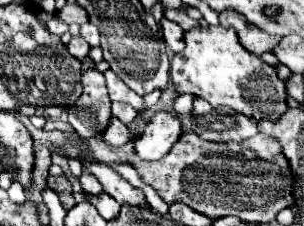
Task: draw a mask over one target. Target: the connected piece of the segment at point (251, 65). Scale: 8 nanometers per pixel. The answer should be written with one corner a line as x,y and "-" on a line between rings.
199,28
191,30
185,34
185,50
177,54
171,62
171,82
179,94
193,94
203,100
207,100
211,106
229,106
235,112
257,120
263,118
281,118
287,112
287,92
285,84
277,78
277,72
273,66
265,64
261,58
255,54
247,52
239,40
235,30
225,30
225,28

